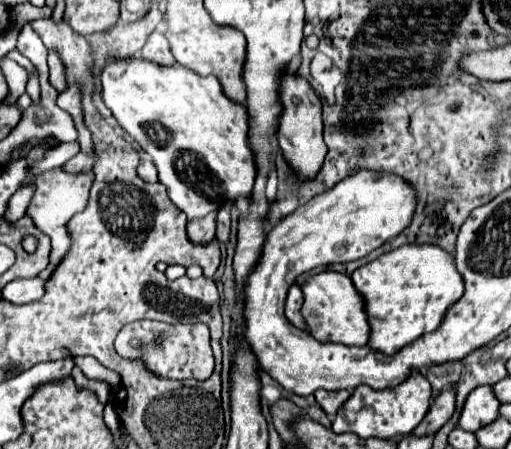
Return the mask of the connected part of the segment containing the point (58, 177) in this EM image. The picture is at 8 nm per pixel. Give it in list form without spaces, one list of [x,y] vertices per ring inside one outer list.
[[[50,169],[42,175],[36,177],[36,193],[26,209],[26,215],[32,217],[32,221],[36,223],[36,227],[50,235],[52,239],[52,253],[50,253],[50,263],[52,265],[58,265],[64,255],[68,253],[70,249],[70,241],[72,237],[68,237],[68,221],[72,219],[72,215],[80,213],[86,203],[88,203],[88,191],[92,187],[92,181],[94,181],[94,175],[92,173],[80,173],[80,175],[70,175],[62,169]]]

